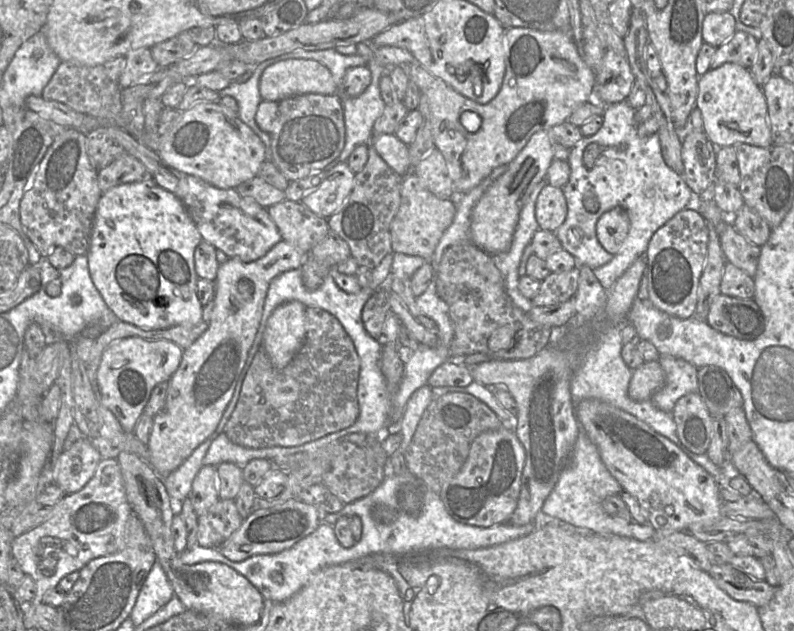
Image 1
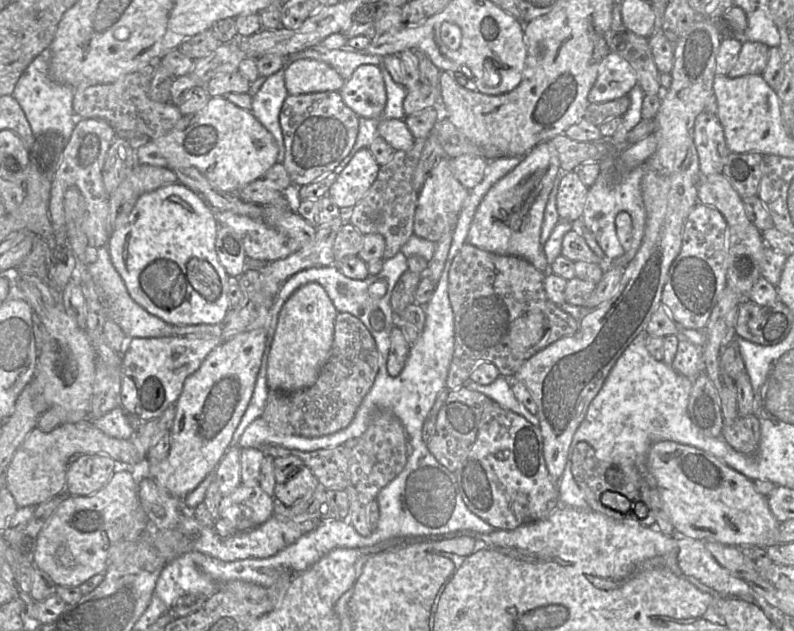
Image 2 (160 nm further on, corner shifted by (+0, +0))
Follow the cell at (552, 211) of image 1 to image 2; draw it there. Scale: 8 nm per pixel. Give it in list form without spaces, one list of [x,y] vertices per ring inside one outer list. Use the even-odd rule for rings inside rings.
[[[576,170],[563,172],[556,195],[560,221],[573,222],[584,210],[588,187],[582,183]]]

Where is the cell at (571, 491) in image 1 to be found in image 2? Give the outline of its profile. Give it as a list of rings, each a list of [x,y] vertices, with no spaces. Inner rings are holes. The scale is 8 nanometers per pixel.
[[[645,331],[639,334],[627,347],[606,378],[603,387],[589,405],[586,416],[575,432],[568,459],[561,478],[558,481],[558,505],[580,510],[588,509],[583,491],[572,474],[572,453],[580,442],[587,442],[595,451],[599,460],[612,462],[620,459],[634,459],[643,456],[649,447],[659,441],[673,441],[681,438],[685,426],[683,419],[690,418],[687,406],[694,380],[677,373],[671,365],[653,358],[646,348],[646,341],[651,337]]]

